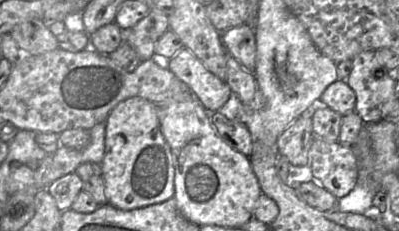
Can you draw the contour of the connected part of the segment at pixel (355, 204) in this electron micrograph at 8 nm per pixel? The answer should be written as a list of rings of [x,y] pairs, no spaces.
[[[360,167],[357,185],[348,195],[338,199],[336,210],[364,214],[371,210],[379,189],[380,184],[371,177],[369,170]]]

